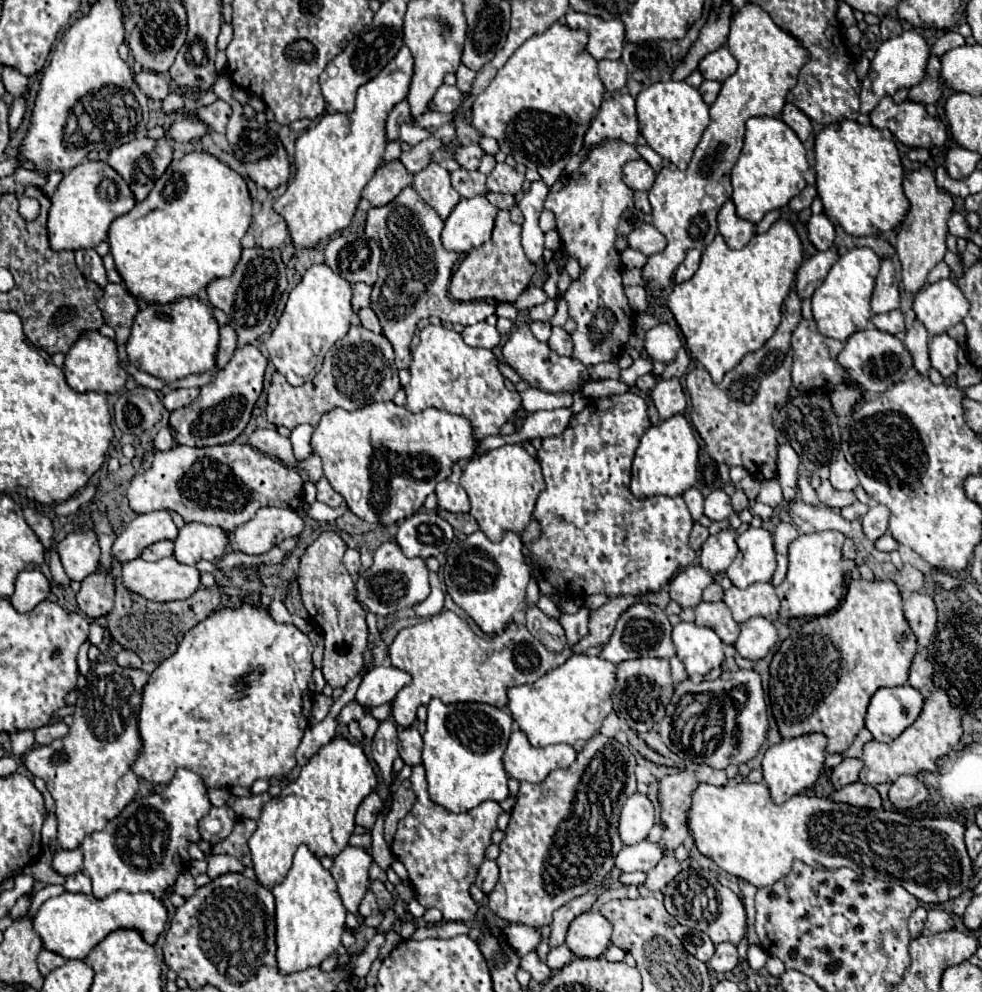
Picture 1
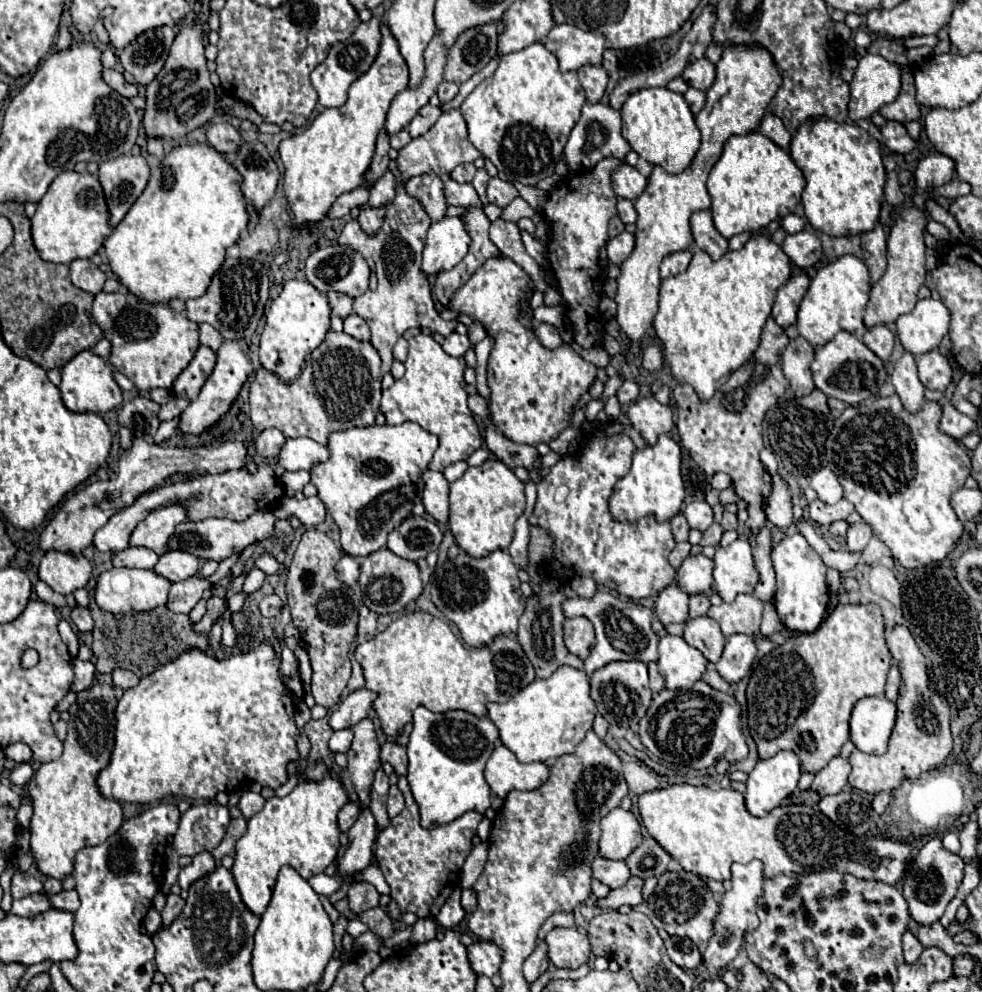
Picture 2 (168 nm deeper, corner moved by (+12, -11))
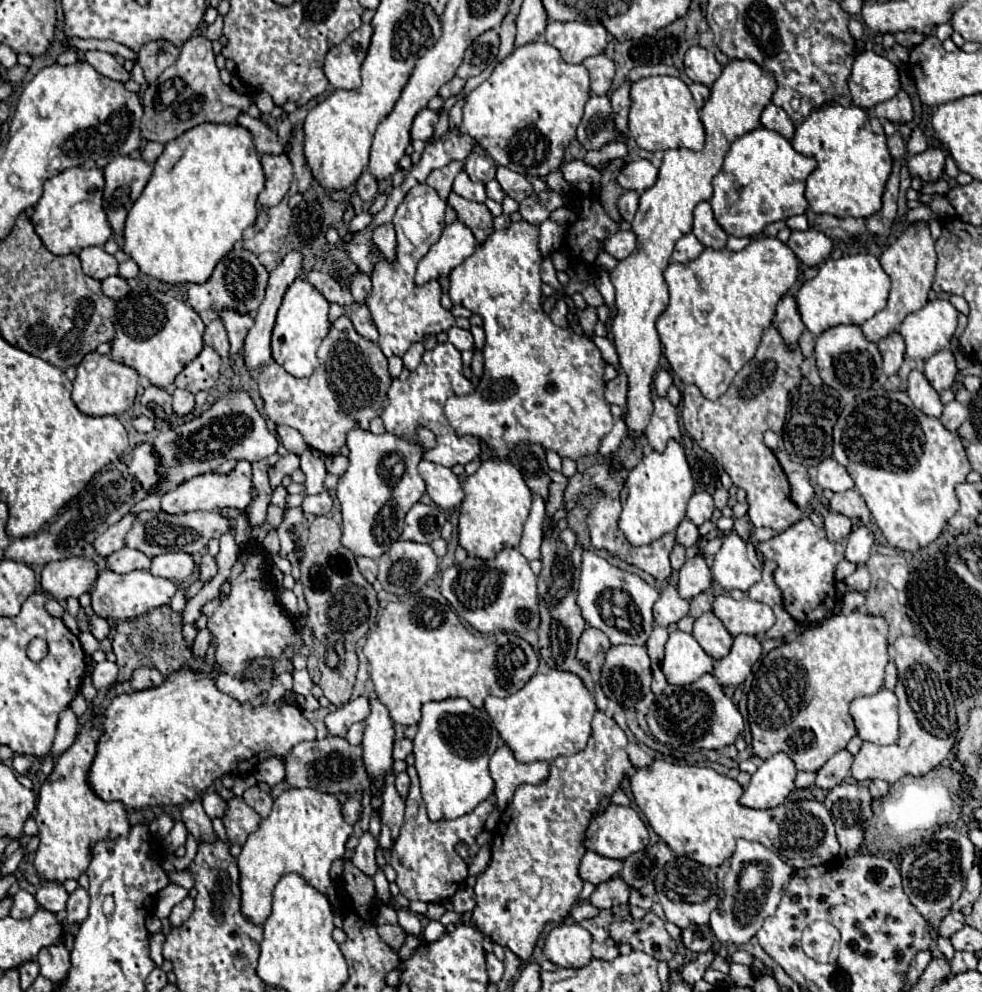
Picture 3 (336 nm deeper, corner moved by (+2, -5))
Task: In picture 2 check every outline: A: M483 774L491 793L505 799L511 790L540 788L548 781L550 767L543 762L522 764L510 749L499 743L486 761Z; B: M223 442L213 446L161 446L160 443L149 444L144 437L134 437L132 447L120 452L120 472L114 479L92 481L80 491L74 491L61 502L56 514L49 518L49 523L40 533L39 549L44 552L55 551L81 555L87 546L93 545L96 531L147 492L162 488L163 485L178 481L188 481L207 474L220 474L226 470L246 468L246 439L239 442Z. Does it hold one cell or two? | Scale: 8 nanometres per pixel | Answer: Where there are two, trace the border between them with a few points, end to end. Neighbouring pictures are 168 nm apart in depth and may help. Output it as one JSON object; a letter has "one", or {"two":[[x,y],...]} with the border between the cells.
{"A":"one","B":"one"}

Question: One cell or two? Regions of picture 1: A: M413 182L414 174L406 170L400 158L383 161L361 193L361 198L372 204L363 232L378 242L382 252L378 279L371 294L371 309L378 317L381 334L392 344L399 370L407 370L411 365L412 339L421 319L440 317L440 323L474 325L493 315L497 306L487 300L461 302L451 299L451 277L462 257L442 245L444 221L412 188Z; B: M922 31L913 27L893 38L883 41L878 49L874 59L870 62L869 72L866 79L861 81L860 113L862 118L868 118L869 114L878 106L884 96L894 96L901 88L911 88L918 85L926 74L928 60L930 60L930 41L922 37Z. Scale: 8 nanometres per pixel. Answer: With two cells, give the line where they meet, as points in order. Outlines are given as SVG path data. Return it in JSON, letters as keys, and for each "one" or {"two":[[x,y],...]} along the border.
{"A":{"two":[[410,186],[407,185],[385,204],[372,207]]},"B":"one"}

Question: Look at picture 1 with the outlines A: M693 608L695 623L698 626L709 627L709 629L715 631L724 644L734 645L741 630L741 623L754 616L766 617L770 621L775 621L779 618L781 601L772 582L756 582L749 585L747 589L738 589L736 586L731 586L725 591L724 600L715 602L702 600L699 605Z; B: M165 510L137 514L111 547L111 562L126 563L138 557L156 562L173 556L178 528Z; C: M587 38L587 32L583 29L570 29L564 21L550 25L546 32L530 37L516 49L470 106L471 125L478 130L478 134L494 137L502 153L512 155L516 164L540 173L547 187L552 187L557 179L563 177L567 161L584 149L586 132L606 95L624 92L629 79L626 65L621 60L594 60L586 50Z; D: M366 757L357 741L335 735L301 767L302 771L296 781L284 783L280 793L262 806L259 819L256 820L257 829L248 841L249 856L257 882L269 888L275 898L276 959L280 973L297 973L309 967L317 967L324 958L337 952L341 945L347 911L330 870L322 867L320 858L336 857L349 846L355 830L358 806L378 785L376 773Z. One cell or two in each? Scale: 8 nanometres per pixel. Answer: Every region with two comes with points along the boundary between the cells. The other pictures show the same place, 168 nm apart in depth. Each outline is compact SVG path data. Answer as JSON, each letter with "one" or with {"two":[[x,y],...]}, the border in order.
{"A":{"two":[[723,600],[732,617],[740,624]]},"B":{"two":[[172,542],[169,539],[156,540],[149,544],[141,552],[140,556]]},"C":{"two":[[598,62],[598,76],[608,94]]},"D":{"two":[[319,858],[302,843],[295,850],[288,871],[269,888]]}}

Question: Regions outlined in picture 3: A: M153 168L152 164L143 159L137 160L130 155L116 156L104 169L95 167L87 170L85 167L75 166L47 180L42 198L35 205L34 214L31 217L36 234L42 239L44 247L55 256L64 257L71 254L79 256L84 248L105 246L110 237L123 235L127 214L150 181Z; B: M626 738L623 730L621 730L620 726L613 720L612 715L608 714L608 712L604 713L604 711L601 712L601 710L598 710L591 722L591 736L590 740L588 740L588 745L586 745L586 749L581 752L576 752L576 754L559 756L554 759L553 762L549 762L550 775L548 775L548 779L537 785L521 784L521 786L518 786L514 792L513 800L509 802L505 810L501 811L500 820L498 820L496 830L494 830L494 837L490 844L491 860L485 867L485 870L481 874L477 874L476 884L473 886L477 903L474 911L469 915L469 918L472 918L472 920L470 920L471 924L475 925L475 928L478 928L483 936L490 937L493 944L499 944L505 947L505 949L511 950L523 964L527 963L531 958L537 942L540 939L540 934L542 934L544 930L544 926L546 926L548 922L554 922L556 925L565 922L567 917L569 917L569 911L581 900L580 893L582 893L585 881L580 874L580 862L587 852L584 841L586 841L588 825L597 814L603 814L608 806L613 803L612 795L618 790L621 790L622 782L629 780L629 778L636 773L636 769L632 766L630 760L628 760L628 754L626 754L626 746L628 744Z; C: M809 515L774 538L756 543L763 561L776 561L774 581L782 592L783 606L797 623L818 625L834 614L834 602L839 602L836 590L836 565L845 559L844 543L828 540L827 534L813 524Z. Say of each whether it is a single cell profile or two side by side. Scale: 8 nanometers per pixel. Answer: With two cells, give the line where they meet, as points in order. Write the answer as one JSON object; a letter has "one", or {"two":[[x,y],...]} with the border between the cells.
{"A":{"two":[[103,169],[104,187],[102,203],[107,221],[114,235]]},"B":"one","C":"one"}

